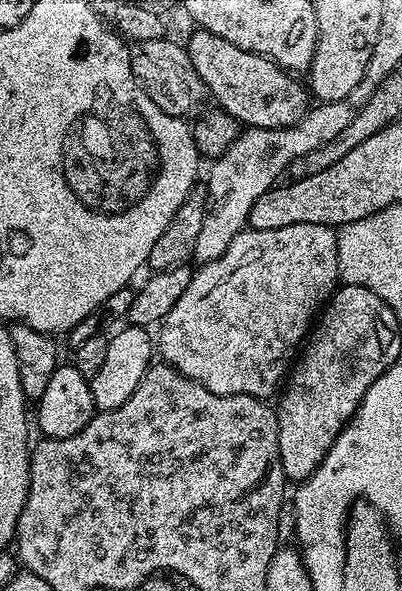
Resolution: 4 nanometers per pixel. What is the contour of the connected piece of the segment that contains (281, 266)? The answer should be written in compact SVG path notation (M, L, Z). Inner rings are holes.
M295 223L291 227L275 227L275 231L246 228L234 238L227 249L223 251L223 255L214 261L202 264L194 272L191 283L187 283L187 291L183 291L183 295L179 295L179 303L175 303L175 307L171 307L165 320L160 322L161 334L158 332L155 337L156 344L159 346L160 360L171 368L177 369L183 376L199 381L203 387L215 395L251 395L252 397L269 399L273 392L273 396L278 392L279 386L286 380L319 310L338 288L338 271L337 233L330 226L319 223Z

